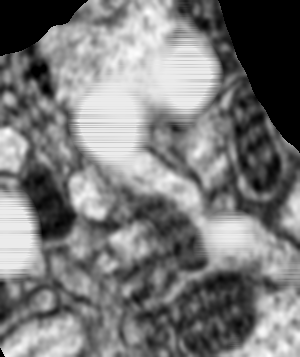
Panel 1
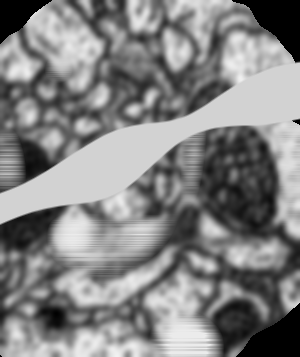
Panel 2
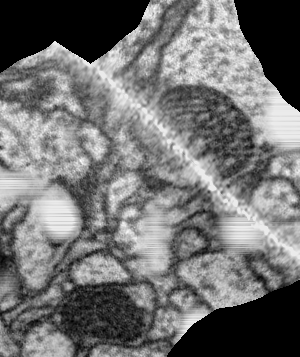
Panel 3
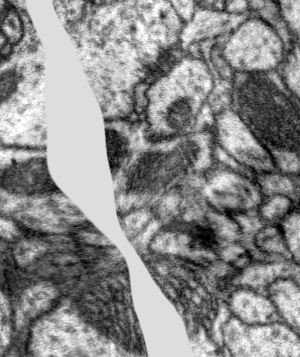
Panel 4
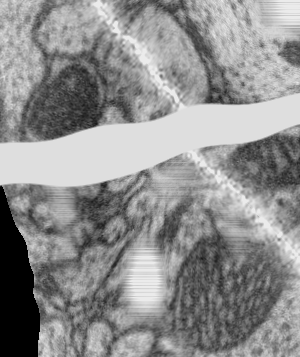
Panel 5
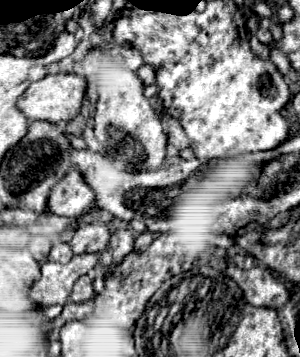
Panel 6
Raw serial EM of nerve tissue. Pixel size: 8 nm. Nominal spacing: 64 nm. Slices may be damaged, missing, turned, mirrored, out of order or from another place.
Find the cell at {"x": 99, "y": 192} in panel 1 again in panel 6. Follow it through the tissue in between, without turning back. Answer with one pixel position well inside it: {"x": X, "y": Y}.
{"x": 72, "y": 196}

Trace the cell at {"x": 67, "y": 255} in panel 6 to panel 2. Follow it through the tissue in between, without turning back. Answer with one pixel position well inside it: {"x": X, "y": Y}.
{"x": 86, "y": 125}

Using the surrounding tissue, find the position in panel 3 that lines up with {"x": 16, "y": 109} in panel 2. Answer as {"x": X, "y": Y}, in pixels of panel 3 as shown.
{"x": 165, "y": 332}

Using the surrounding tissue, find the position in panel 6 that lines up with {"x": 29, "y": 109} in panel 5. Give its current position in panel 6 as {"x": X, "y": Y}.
{"x": 4, "y": 166}

